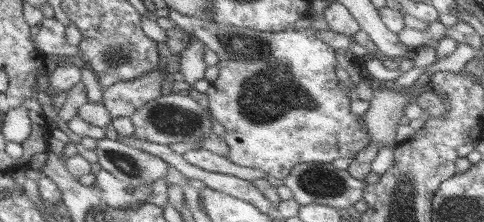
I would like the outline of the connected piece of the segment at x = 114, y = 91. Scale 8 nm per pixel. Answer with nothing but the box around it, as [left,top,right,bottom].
[101,70,171,120]

